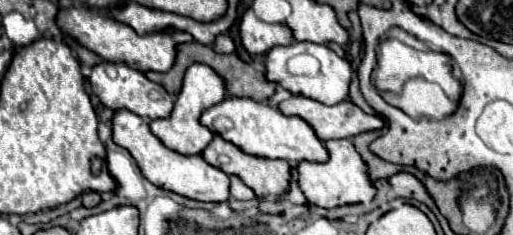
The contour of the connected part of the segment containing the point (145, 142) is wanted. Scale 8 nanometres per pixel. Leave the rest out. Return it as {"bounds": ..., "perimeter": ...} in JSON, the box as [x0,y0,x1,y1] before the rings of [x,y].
{"bounds":[113,109,229,203],"perimeter":[[[119,109],[113,115],[113,141],[133,155],[139,169],[153,185],[195,201],[223,203],[229,199],[229,177],[221,169],[209,165],[201,155],[181,155],[177,151],[167,149],[151,133],[149,121],[127,109]]]}

